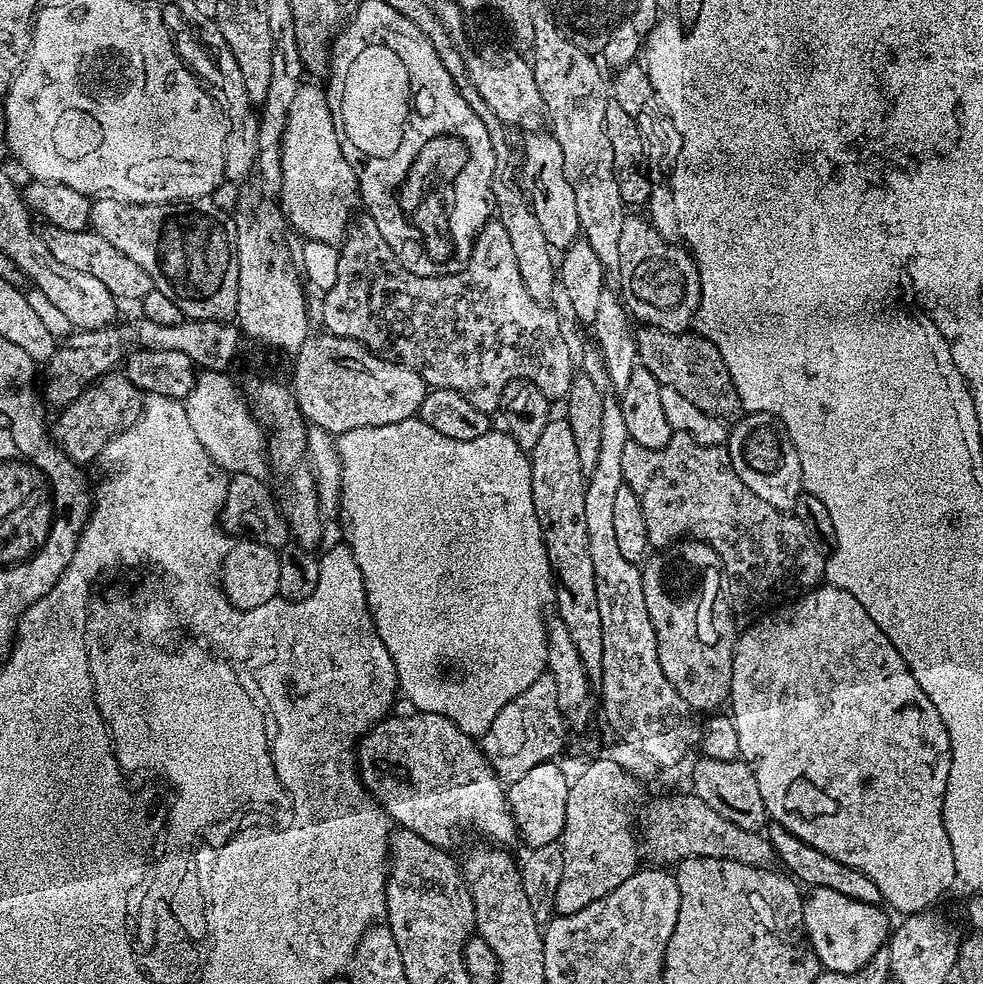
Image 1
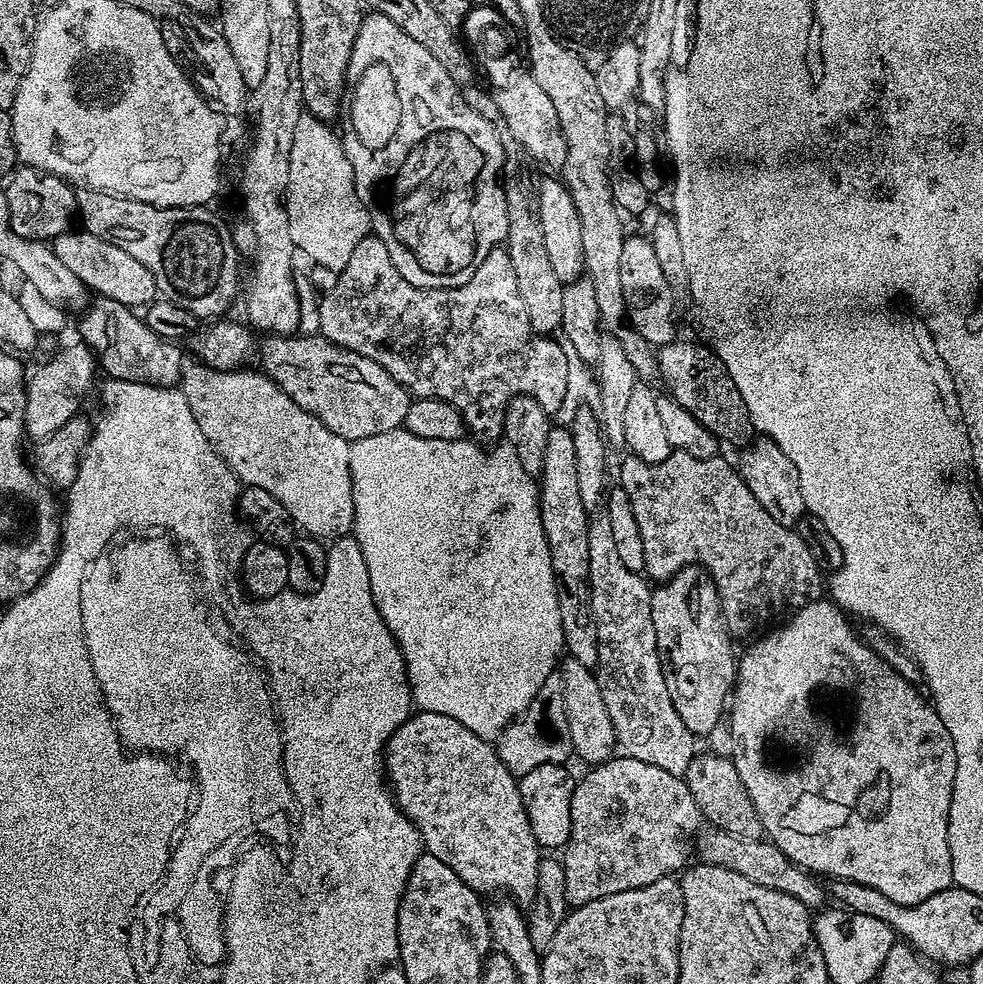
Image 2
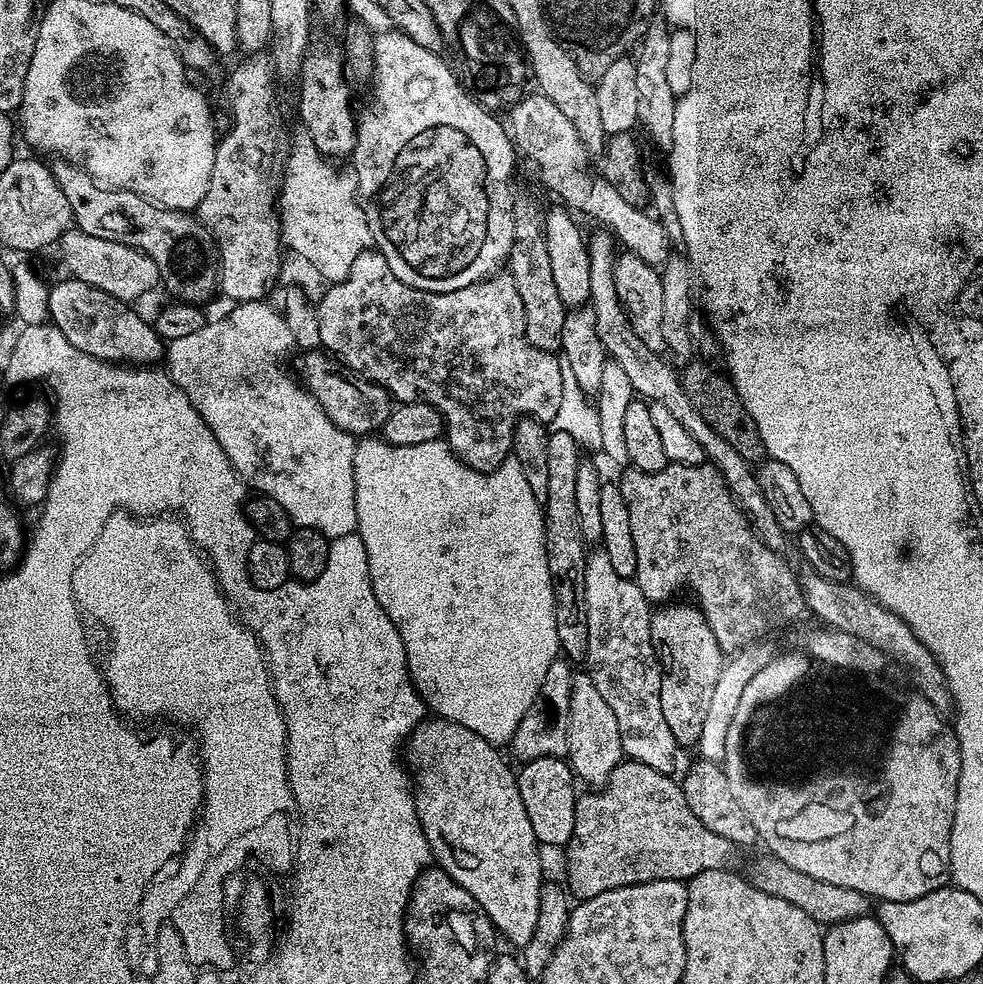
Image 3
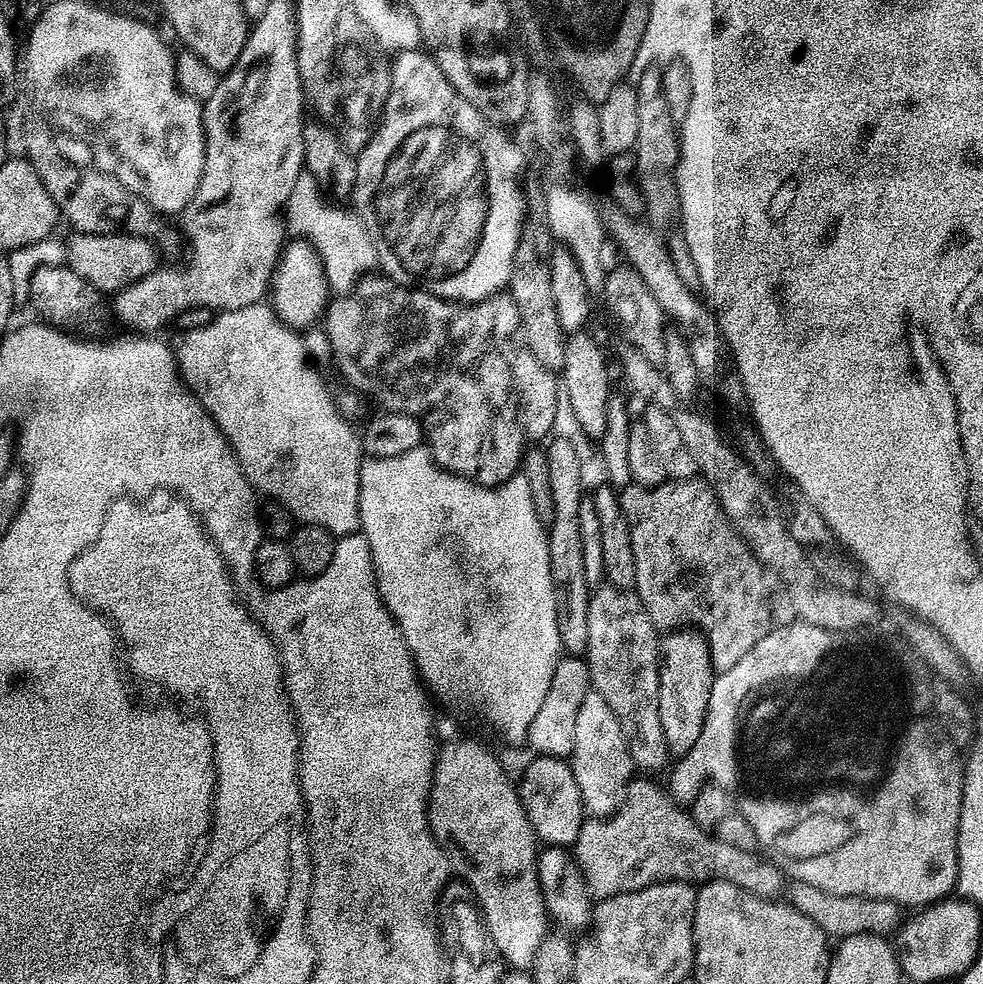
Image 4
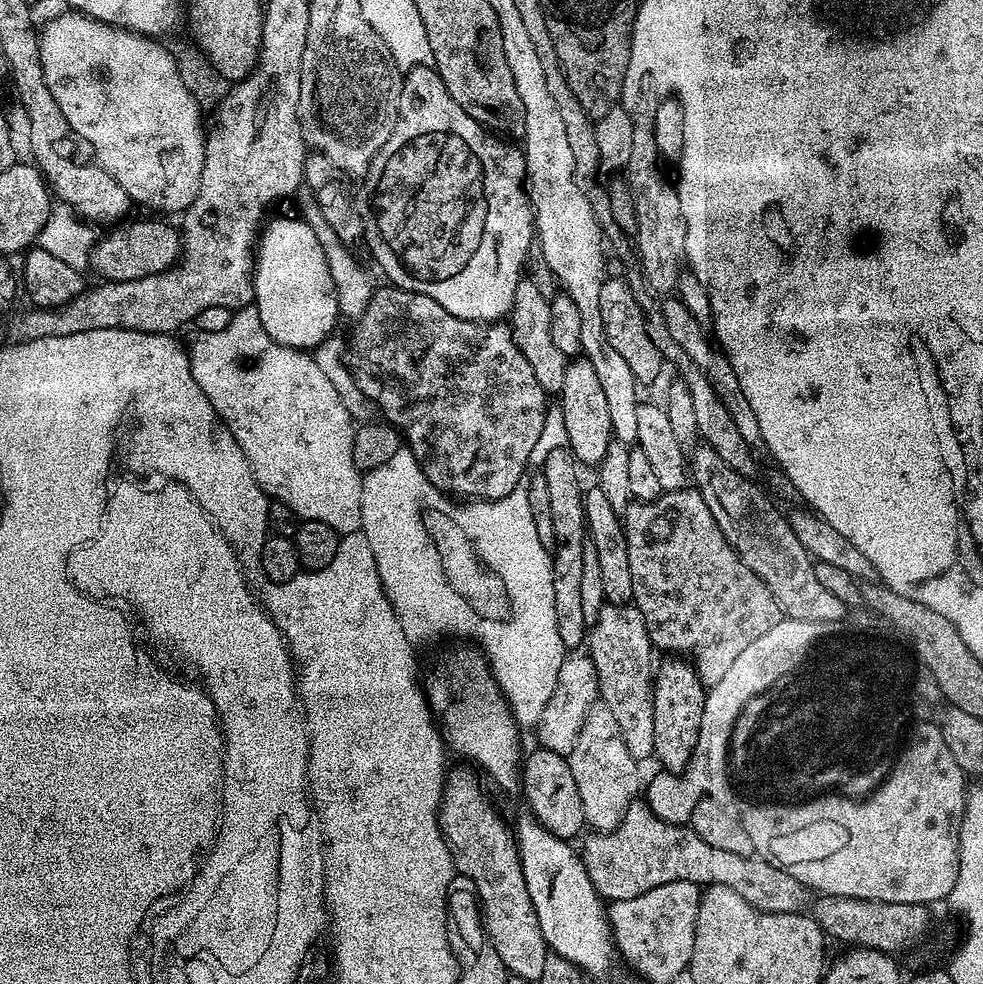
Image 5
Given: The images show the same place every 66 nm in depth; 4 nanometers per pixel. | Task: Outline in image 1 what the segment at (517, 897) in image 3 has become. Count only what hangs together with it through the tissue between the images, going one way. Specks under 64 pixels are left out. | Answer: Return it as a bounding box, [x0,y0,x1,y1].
[355,711,518,850]

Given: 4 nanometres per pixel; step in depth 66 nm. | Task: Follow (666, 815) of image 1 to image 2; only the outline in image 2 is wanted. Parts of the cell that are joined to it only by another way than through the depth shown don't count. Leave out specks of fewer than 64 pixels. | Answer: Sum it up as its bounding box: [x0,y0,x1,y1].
[694,828,826,910]

